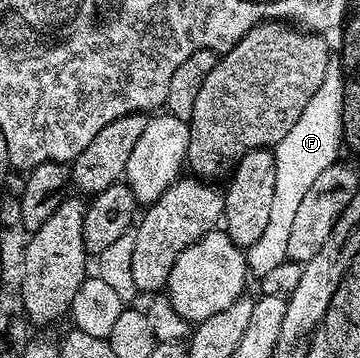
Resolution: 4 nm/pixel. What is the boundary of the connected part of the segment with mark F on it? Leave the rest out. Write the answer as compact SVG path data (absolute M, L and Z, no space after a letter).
M331 60L328 64L328 72L324 72L324 84L312 92L308 104L304 107L304 112L300 112L300 120L296 120L295 126L280 140L280 144L273 147L274 159L276 160L276 192L272 196L272 212L268 219L268 225L260 235L260 240L256 244L245 247L246 269L255 279L268 276L279 264L284 264L288 260L288 239L292 228L293 220L296 216L298 205L304 200L304 195L308 188L312 188L312 183L319 178L333 162L339 161L338 149L343 149L344 139L342 136L342 113L344 112L344 80L342 79L342 68L337 61Z

